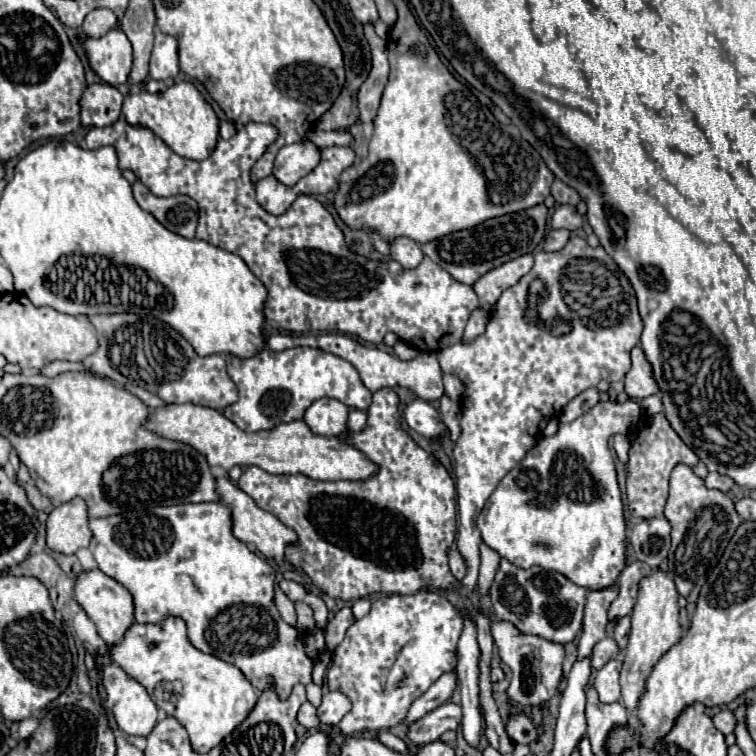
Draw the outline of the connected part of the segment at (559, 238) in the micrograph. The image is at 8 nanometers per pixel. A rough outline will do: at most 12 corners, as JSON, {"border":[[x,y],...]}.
{"border":[[550,230],[544,252],[562,250],[568,230]]}

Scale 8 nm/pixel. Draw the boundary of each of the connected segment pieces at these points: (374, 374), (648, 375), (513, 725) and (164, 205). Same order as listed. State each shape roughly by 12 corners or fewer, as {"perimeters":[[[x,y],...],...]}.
{"perimeters":[[[274,334],[266,348],[312,346],[348,360],[370,392],[444,394],[436,352],[400,360],[346,334]],[[640,346],[632,348],[632,368],[624,388],[630,398],[660,392],[652,364]],[[526,714],[508,720],[506,732],[516,744],[538,738],[534,722]],[[140,180],[136,202],[162,226],[194,238],[198,204],[190,196],[154,196]]]}

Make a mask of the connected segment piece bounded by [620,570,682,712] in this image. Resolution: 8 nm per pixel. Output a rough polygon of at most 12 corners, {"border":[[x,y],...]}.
{"border":[[674,580],[640,582],[620,670],[634,712],[656,662],[682,638]]}

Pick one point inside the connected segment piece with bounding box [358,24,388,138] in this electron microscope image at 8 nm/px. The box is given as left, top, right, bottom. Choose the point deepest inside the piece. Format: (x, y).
(370, 92)

